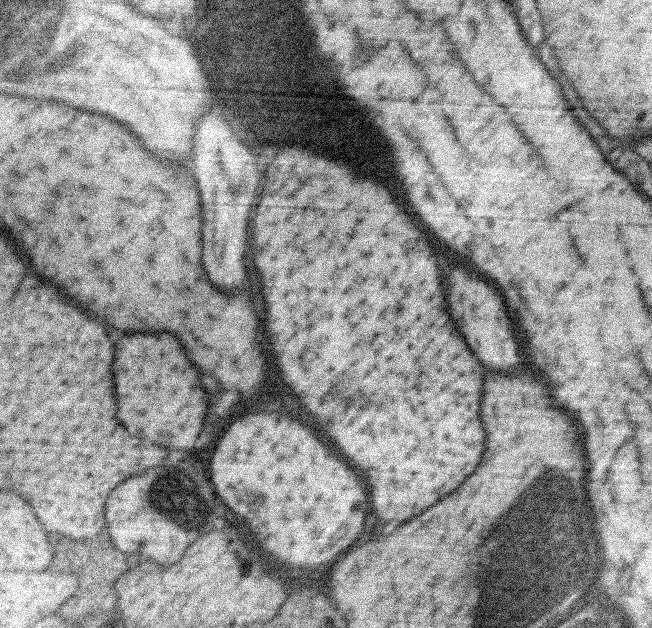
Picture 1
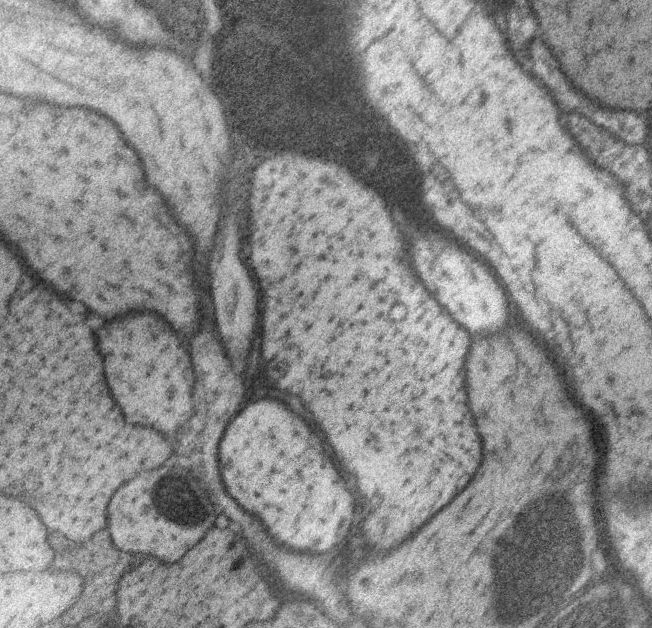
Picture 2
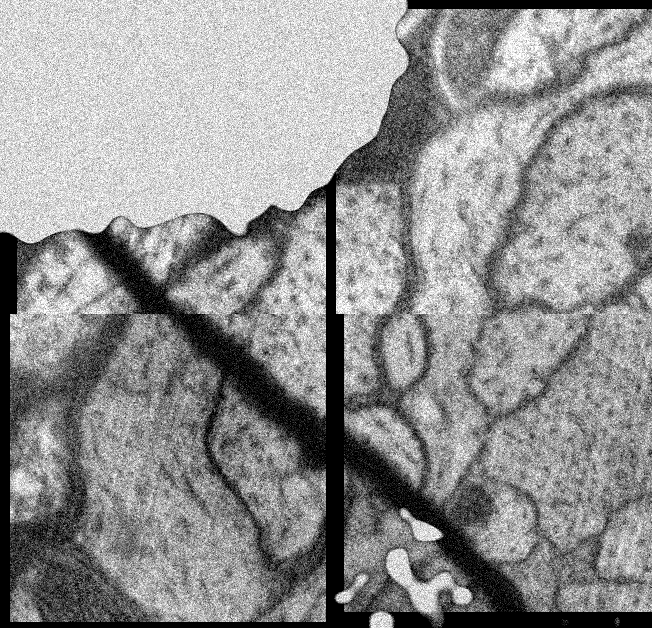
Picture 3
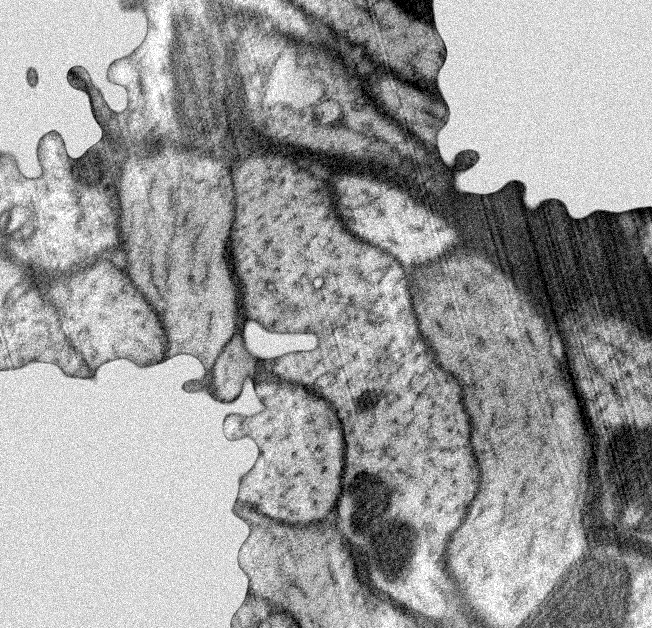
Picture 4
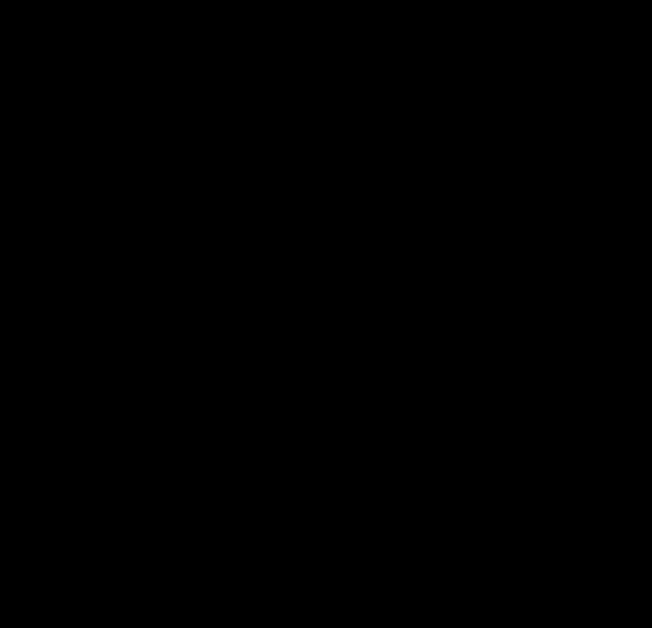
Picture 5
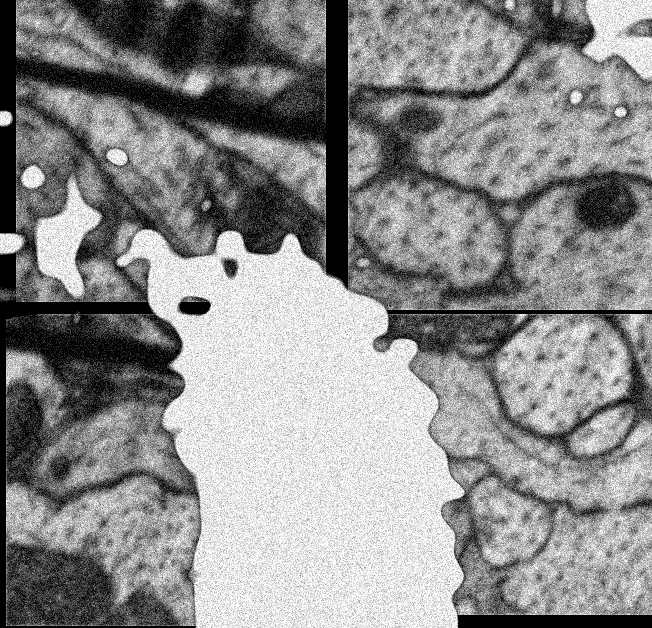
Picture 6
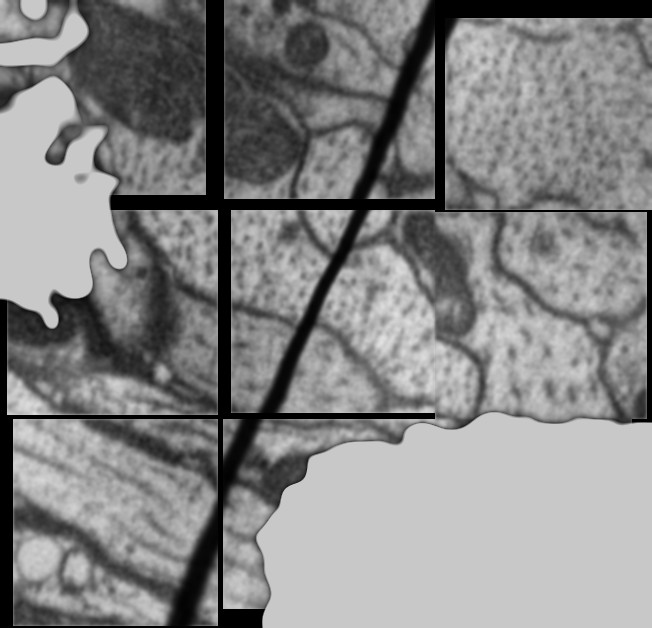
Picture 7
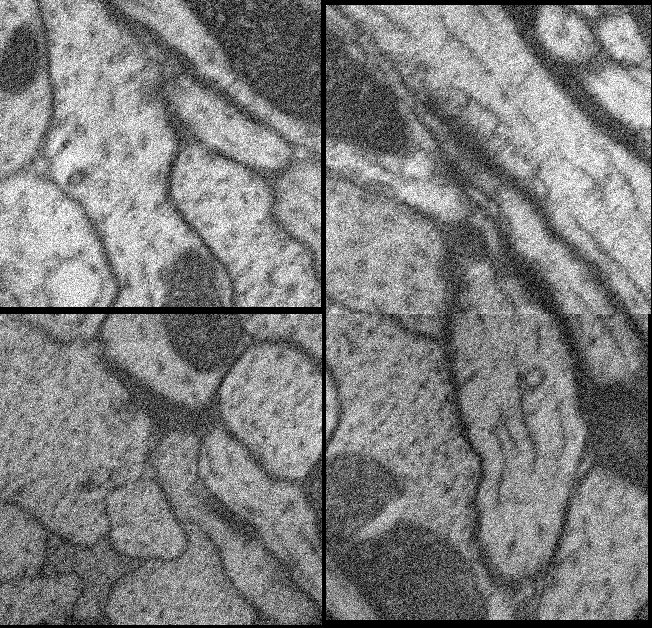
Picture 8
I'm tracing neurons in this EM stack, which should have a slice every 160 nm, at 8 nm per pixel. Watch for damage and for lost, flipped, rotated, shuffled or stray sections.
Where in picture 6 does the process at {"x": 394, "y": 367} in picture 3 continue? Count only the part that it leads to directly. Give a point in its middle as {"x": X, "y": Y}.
{"x": 594, "y": 435}

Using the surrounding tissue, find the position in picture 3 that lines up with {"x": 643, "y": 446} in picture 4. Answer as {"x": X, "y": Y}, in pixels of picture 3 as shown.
{"x": 30, "y": 427}

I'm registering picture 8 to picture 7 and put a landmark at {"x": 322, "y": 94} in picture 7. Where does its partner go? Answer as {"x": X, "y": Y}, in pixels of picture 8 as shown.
{"x": 277, "y": 525}

